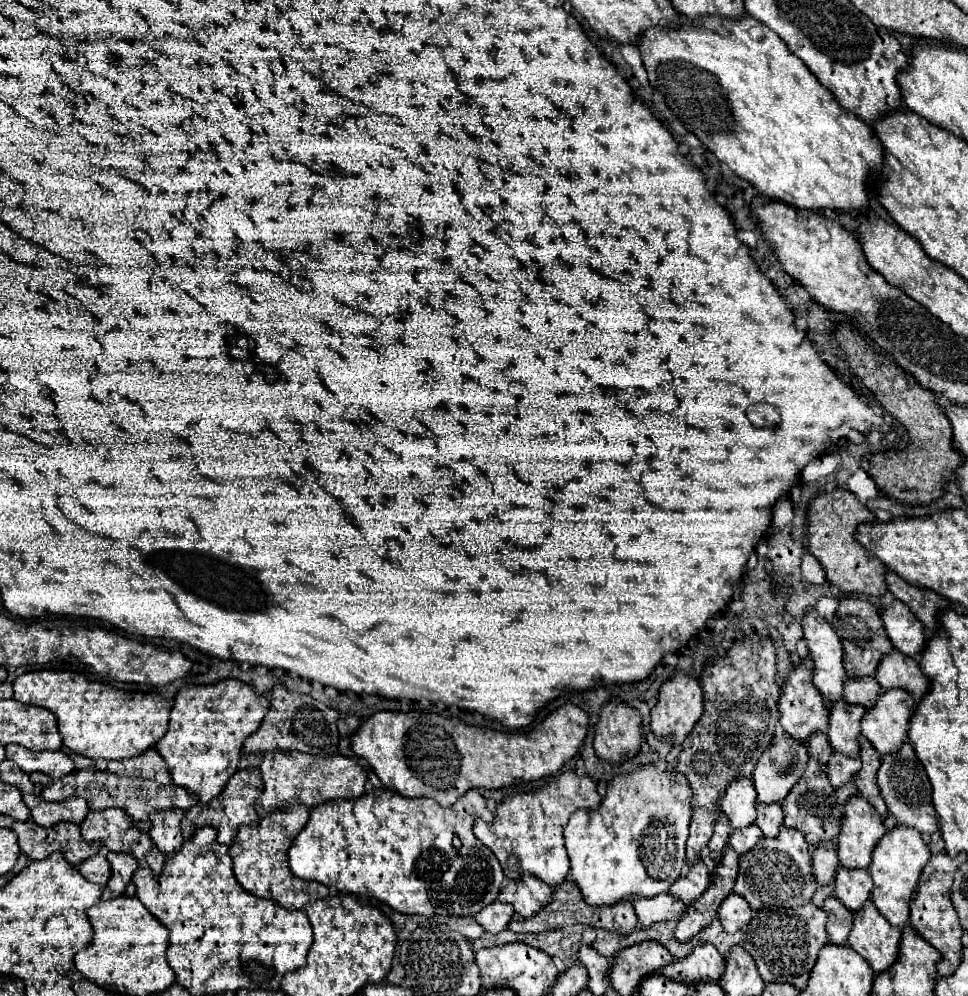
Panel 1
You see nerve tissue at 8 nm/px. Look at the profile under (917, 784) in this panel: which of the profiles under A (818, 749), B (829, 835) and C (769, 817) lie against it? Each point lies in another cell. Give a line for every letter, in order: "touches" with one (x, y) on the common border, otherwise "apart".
A: apart
B: apart
C: apart

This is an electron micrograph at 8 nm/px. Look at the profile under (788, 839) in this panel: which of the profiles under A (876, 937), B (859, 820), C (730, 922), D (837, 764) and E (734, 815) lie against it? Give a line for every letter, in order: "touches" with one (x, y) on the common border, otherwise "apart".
A: apart
B: apart
C: touches (745, 901)
D: apart
E: apart

